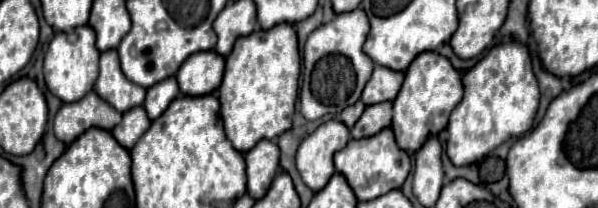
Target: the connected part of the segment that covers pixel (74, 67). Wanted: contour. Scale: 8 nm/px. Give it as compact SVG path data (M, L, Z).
M77 26L73 30L77 34L77 40L71 42L67 32L57 32L55 38L49 44L49 50L45 54L45 84L51 94L55 94L61 102L77 102L81 100L95 84L97 70L99 70L99 50L95 46L95 34L91 26Z

